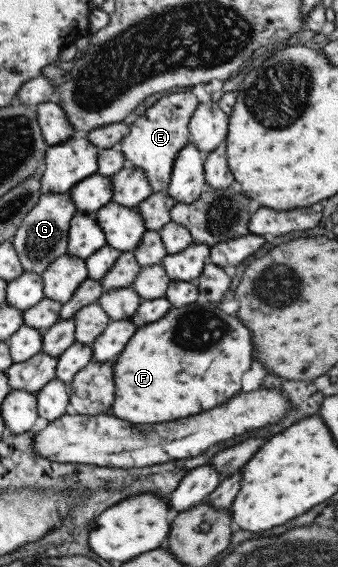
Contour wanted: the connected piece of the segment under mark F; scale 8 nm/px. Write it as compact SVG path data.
M199 299L180 308L171 307L160 320L138 327L124 345L116 360L114 370L114 397L110 403L112 416L132 424L156 424L186 418L202 410L210 410L240 390L240 376L252 362L252 346L248 330L232 316L217 307L218 302Z

